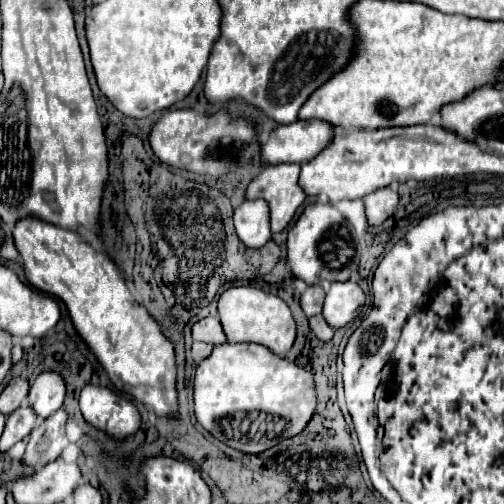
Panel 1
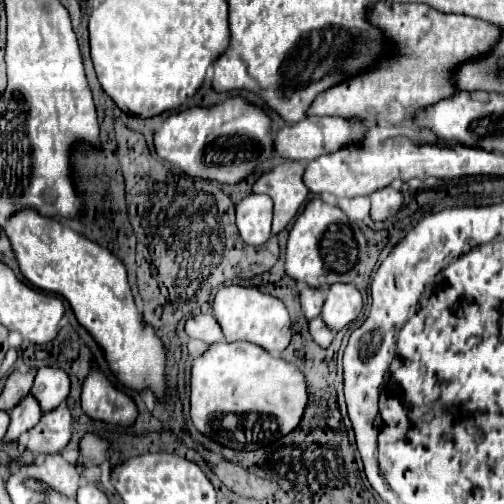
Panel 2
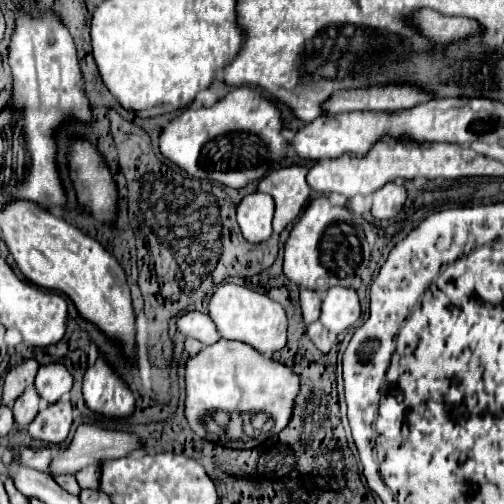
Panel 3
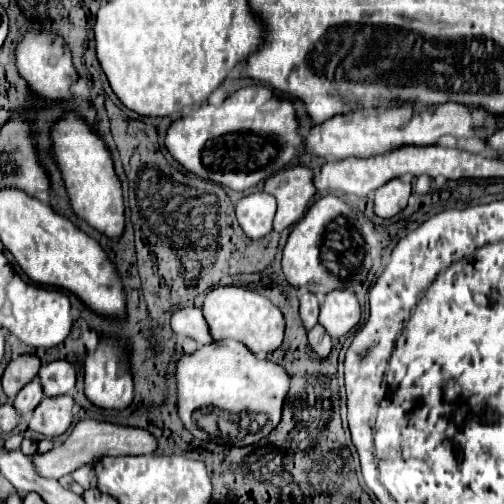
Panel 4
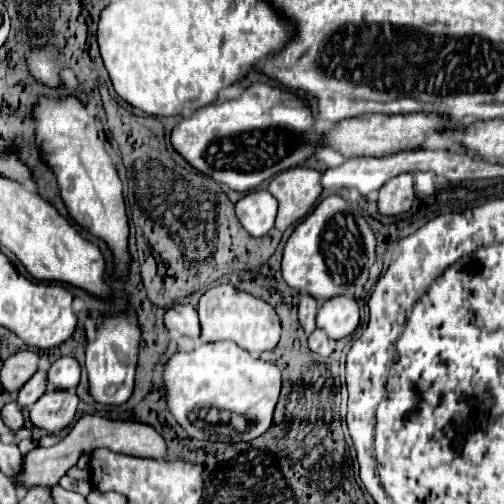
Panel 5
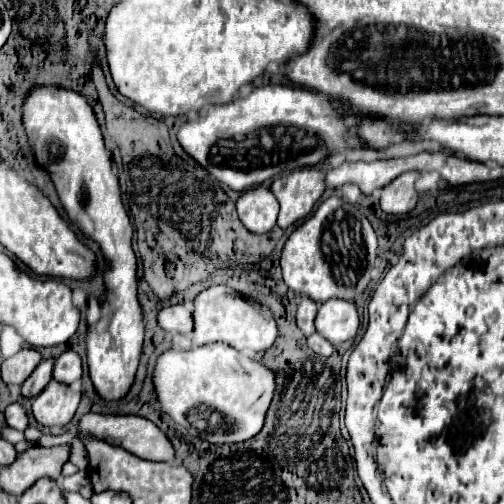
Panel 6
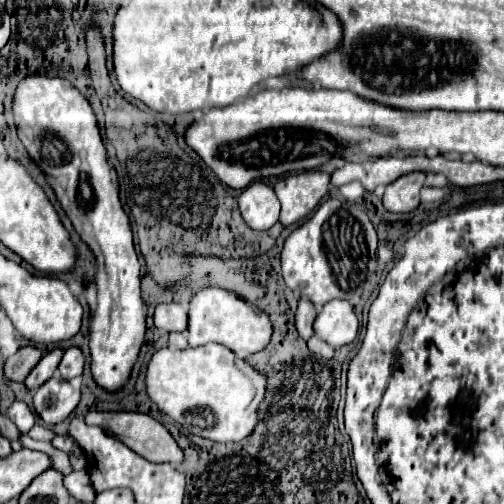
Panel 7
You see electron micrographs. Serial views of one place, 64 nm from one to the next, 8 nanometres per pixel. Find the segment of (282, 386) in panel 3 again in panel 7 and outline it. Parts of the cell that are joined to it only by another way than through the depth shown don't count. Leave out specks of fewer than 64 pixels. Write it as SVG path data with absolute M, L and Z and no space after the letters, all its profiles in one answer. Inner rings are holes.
M206 344L186 350L162 348L154 352L146 368L144 384L150 400L190 432L216 442L238 442L254 430L256 410L266 390L266 376L252 368L250 378L238 366L238 358L232 350L222 344ZM194 408L208 408L214 414L214 424L210 428L196 430Z

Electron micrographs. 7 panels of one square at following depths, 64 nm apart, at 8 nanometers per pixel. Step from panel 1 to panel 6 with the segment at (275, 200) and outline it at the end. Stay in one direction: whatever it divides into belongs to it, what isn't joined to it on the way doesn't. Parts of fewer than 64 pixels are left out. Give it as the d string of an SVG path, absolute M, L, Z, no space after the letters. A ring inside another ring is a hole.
M302 168L276 178L270 190L280 202L278 226L288 228L314 210L326 190L326 174L316 168Z

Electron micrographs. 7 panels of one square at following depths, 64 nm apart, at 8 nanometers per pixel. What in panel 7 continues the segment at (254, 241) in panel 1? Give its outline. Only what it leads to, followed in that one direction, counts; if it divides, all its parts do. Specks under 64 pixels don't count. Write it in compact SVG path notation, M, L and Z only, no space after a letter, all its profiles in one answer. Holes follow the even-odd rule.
M254 182L238 196L238 206L246 224L254 230L268 230L278 222L280 200L272 186Z

